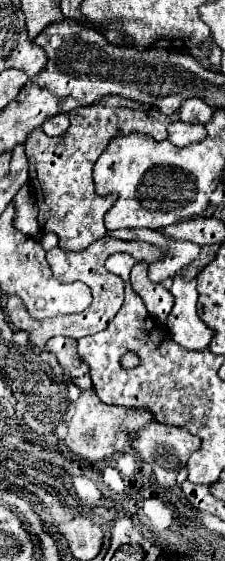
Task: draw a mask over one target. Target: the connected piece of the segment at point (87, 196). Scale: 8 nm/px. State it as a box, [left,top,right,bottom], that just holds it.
[25,97,179,251]

